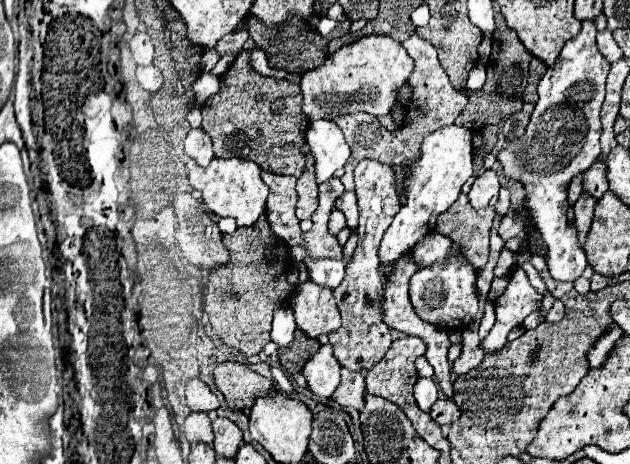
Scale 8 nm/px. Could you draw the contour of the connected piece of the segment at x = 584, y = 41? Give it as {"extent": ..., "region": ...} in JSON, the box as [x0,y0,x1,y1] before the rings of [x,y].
{"extent":[497,23,609,281],"region":[[[583,23],[577,37],[569,39],[555,65],[539,81],[539,101],[527,125],[527,133],[497,153],[507,177],[521,181],[527,191],[527,207],[535,213],[537,229],[547,245],[547,265],[555,279],[575,281],[585,269],[585,251],[579,247],[577,227],[567,219],[567,189],[579,171],[587,171],[601,153],[601,103],[605,99],[605,79],[609,63],[597,49],[597,29]]]}

